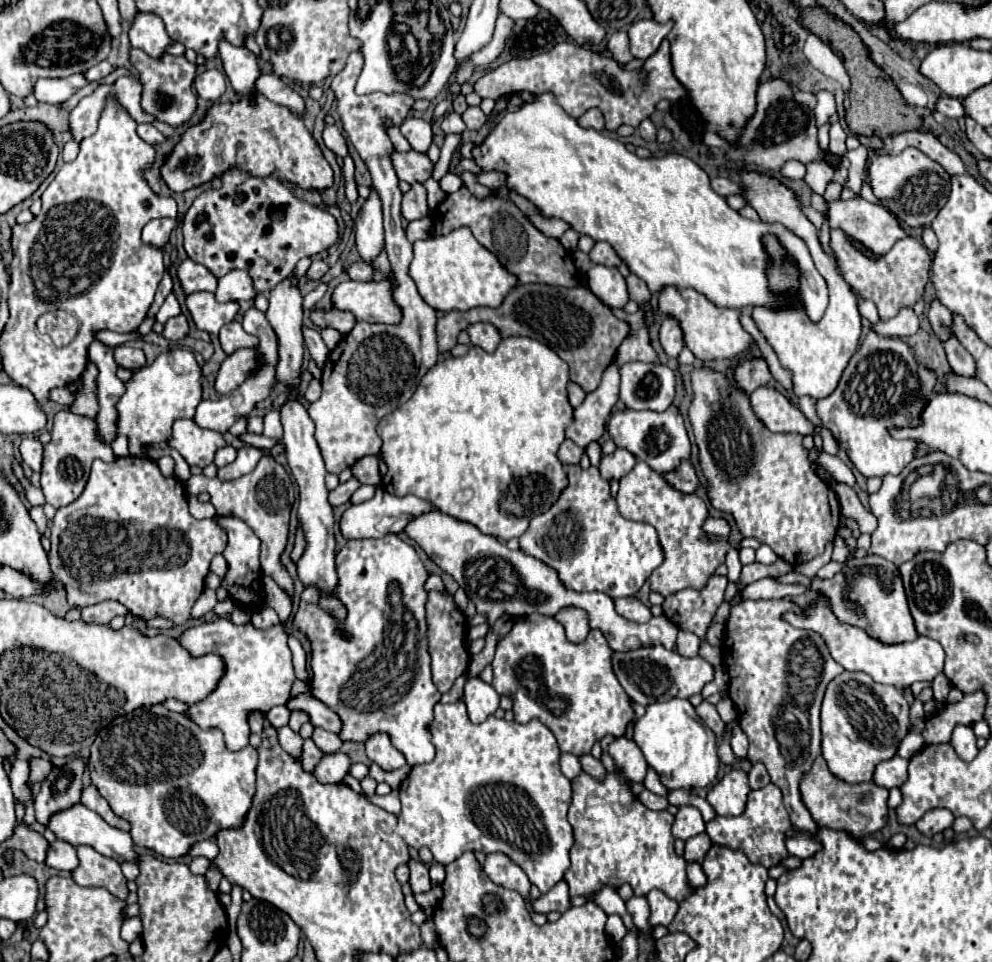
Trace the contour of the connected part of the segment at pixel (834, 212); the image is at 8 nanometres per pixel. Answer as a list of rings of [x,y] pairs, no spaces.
[[[856,196],[852,200],[836,200],[830,204],[830,228],[844,230],[852,240],[860,242],[866,250],[870,250],[874,254],[886,254],[894,246],[896,240],[908,236],[902,230],[902,226],[898,224],[898,220],[894,220],[884,208],[870,203],[860,196]]]

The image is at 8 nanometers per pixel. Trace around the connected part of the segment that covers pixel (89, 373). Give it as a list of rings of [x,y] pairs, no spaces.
[[[88,364],[84,376],[82,376],[82,384],[78,386],[78,396],[74,400],[74,414],[78,416],[86,416],[90,420],[98,420],[98,398],[96,398],[96,376],[98,376],[98,368],[96,364]]]

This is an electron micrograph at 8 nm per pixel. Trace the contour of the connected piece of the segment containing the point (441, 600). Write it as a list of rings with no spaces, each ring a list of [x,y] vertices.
[[[430,592],[426,616],[428,616],[428,648],[432,652],[432,680],[436,688],[444,694],[452,688],[452,682],[468,668],[470,662],[468,650],[462,646],[466,638],[466,616],[456,608],[454,598],[450,594],[438,592]]]

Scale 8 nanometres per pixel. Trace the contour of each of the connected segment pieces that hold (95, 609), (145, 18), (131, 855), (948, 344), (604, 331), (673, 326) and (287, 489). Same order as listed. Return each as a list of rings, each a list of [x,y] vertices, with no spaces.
[[[106,600],[100,604],[86,606],[82,610],[82,620],[88,624],[110,624],[112,618],[116,616],[126,616],[128,608],[116,600]]]
[[[138,12],[138,16],[134,18],[134,22],[130,26],[128,36],[130,36],[130,44],[134,48],[140,48],[154,58],[160,58],[164,54],[164,48],[168,44],[172,44],[170,36],[166,34],[164,22],[156,14]]]
[[[74,804],[72,808],[64,810],[64,812],[58,812],[56,816],[52,816],[48,828],[64,842],[72,844],[72,846],[92,846],[96,852],[100,852],[102,856],[106,858],[112,858],[116,860],[118,864],[122,862],[138,862],[138,854],[134,850],[134,842],[132,842],[132,836],[128,832],[122,832],[118,828],[112,828],[108,826],[96,812],[84,808],[82,804]]]
[[[950,336],[948,340],[944,340],[942,346],[944,346],[944,352],[948,356],[950,368],[954,372],[958,372],[962,376],[976,376],[976,366],[974,366],[972,356],[968,354],[968,350],[954,336]]]
[[[524,284],[510,290],[498,308],[474,308],[468,312],[448,312],[438,320],[436,338],[440,354],[456,346],[456,336],[470,326],[470,322],[490,322],[498,328],[502,338],[530,336],[550,346],[570,366],[570,380],[584,392],[596,390],[602,372],[614,362],[618,346],[626,338],[630,324],[612,314],[586,288],[556,288],[548,284]]]
[[[664,318],[662,326],[660,326],[660,344],[668,356],[676,358],[680,354],[680,350],[684,348],[684,342],[682,342],[682,332],[680,332],[680,326],[676,324],[676,320]]]
[[[262,456],[258,466],[246,476],[222,482],[220,478],[208,480],[204,474],[198,474],[198,476],[190,476],[188,488],[190,488],[192,496],[198,496],[200,492],[208,492],[210,502],[216,508],[216,514],[236,516],[236,518],[244,520],[262,542],[262,546],[260,546],[262,572],[272,576],[284,590],[292,592],[290,576],[280,564],[280,556],[282,556],[282,552],[286,548],[286,540],[288,540],[290,508],[294,504],[294,486],[292,486],[290,474],[272,456]]]

